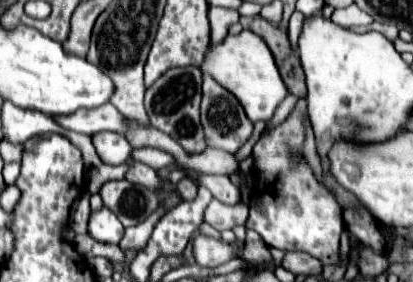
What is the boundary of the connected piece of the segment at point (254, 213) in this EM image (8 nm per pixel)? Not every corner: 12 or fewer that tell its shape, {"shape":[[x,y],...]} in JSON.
{"shape":[[306,100],[264,134],[260,206],[268,246],[340,264],[342,208],[302,156]]}

